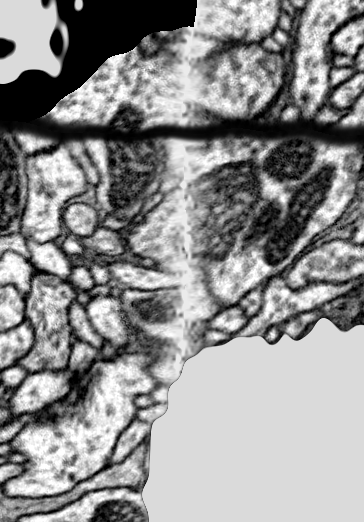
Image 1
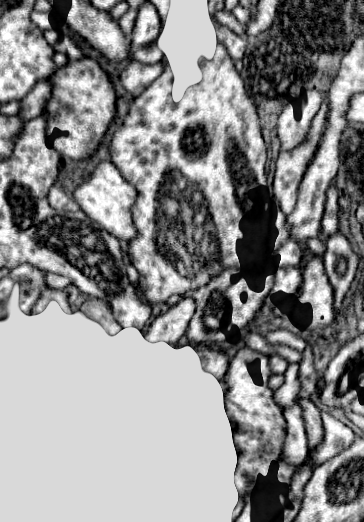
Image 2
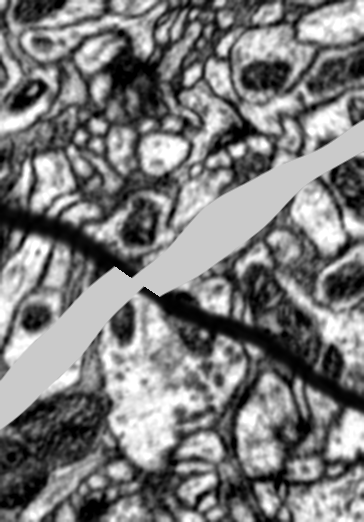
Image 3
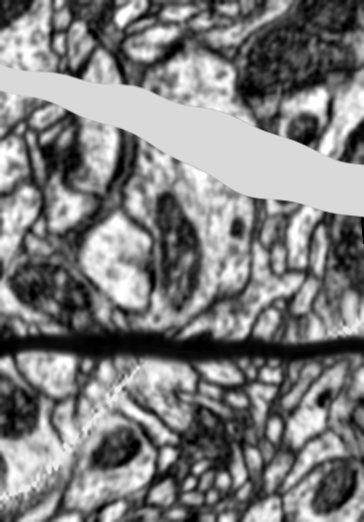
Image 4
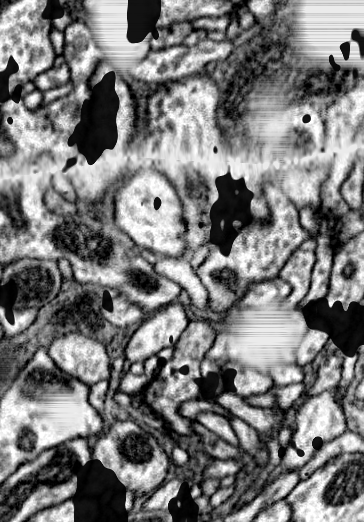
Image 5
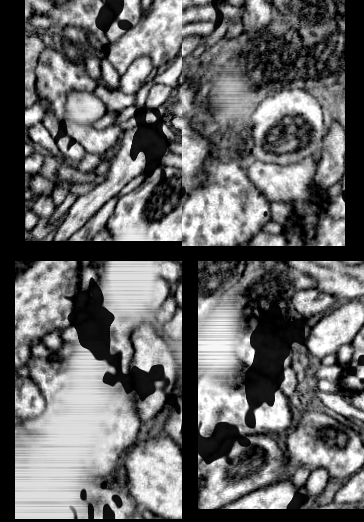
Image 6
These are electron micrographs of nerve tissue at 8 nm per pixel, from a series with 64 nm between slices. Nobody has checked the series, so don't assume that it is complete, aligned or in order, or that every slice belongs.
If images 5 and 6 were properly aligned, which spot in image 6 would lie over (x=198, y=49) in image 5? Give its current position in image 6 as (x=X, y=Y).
(x=188, y=39)

